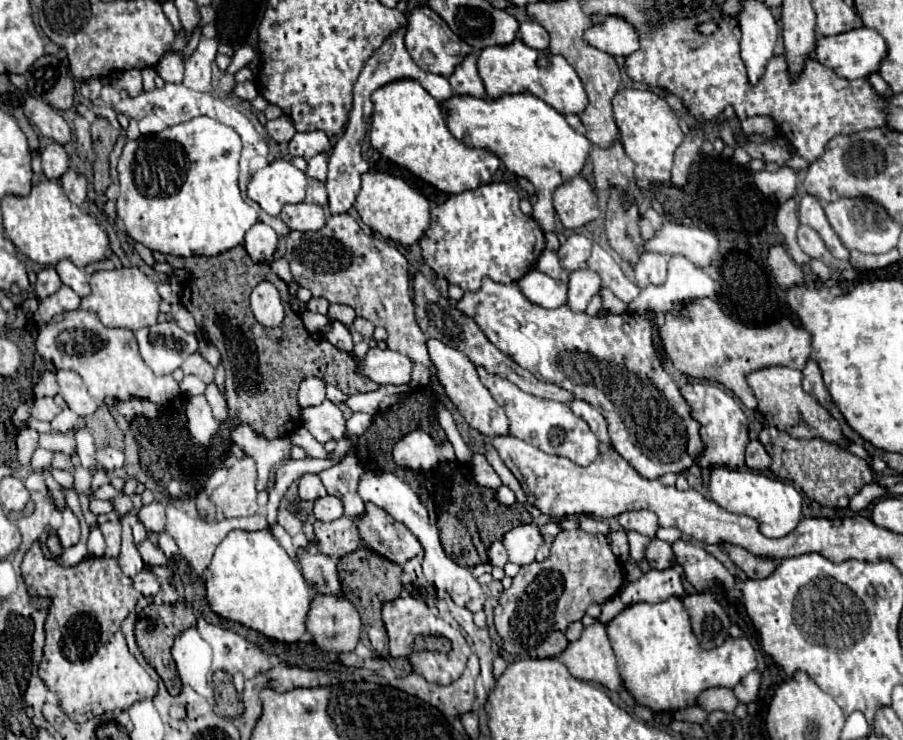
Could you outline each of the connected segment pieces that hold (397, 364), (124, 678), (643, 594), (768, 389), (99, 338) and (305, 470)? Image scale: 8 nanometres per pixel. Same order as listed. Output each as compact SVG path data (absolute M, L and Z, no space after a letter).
M369 349L363 363L357 361L357 369L379 385L405 385L411 379L413 361L391 349Z
M35 543L23 557L21 573L29 595L51 599L39 677L57 693L59 705L71 721L85 723L101 713L129 709L133 703L157 695L157 683L131 657L121 633L123 619L143 595L133 587L131 577L121 573L115 557L89 555L73 567L63 567L45 559Z
M673 567L665 571L651 569L639 581L625 583L619 597L625 605L633 605L639 601L659 603L659 601L665 601L667 597L685 597L683 577Z
M765 367L747 373L747 383L753 389L757 399L759 415L767 425L777 427L779 431L787 431L795 439L813 439L819 437L829 443L837 443L845 447L845 437L841 433L839 423L829 415L825 407L819 405L815 397L801 389L801 371L789 367Z
M67 311L55 315L49 323L49 329L41 329L35 341L37 353L45 361L53 361L57 369L77 371L89 393L95 399L105 401L107 397L115 397L119 401L131 399L147 399L157 405L165 405L169 397L179 395L179 385L171 375L155 377L151 369L143 363L137 351L137 341L129 329L107 329L95 313L89 311Z
M301 459L301 461L283 461L283 465L275 471L275 481L273 481L273 487L269 491L268 502L266 508L269 508L267 512L267 521L273 523L275 517L278 515L280 501L285 495L285 491L289 489L289 485L295 481L295 479L301 479L303 475L309 475L309 473L319 473L327 467L331 467L335 461L319 461L319 459Z

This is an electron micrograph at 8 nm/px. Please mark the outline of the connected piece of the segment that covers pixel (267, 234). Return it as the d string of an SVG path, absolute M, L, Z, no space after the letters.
M255 223L245 237L245 249L249 253L249 257L255 263L263 263L263 261L271 261L275 247L277 247L277 233L265 225L265 223Z

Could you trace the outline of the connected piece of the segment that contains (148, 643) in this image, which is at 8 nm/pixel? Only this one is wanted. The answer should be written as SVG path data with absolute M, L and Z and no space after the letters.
M151 603L137 617L135 637L139 649L143 651L143 657L161 675L167 691L171 695L179 695L181 681L175 669L175 661L171 657L171 647L177 637L177 627L173 619L175 615L171 605Z

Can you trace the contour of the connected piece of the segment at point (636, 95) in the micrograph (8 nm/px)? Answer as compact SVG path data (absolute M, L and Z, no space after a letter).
M625 89L613 99L613 115L619 127L621 145L625 153L635 163L635 183L643 193L651 193L653 183L665 183L671 179L673 153L683 143L683 131L679 129L675 111L651 91Z

